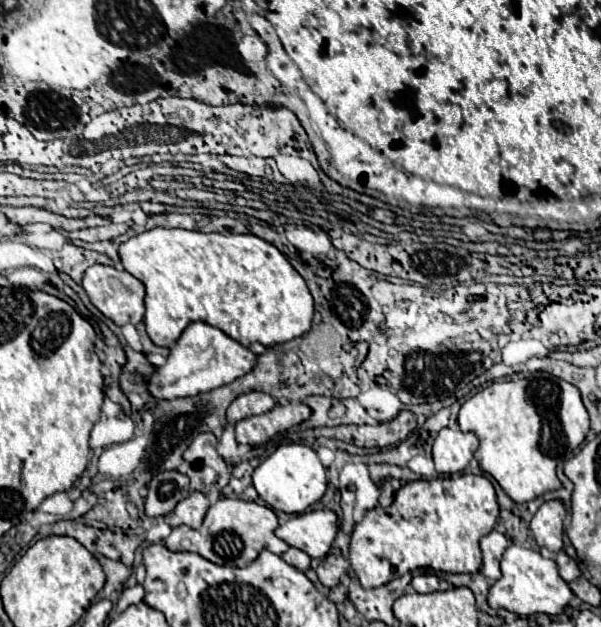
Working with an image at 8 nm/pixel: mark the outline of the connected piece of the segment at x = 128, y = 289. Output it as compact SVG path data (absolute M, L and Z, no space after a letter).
M95 264L91 266L85 276L83 276L83 284L81 284L89 296L89 300L93 302L93 306L105 314L109 320L113 320L117 326L125 326L125 324L139 324L143 320L145 314L145 286L141 284L141 280L137 280L135 276L131 276L125 270L117 270L113 266L103 266L103 264Z

